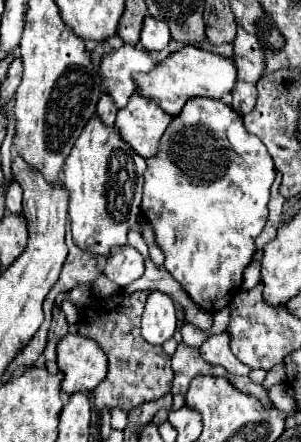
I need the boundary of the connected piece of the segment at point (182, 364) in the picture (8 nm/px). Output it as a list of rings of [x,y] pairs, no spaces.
[[[179,343],[177,351],[173,355],[173,373],[175,373],[175,381],[173,381],[171,393],[185,395],[191,379],[197,375],[213,373],[213,365],[203,361],[203,357],[199,355],[199,349],[187,347],[185,343]]]

